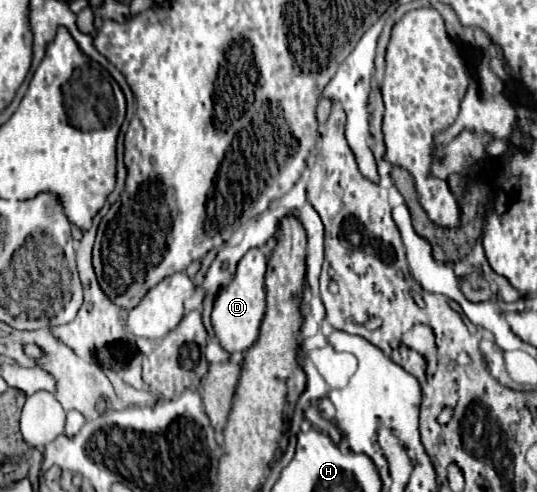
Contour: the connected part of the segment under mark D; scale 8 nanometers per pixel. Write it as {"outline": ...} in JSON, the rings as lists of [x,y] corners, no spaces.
{"outline":[[[259,248],[249,250],[241,258],[231,284],[223,288],[215,300],[211,320],[213,320],[215,336],[221,348],[227,352],[245,352],[259,338],[259,326],[265,314],[265,268],[267,268],[265,254]]]}

